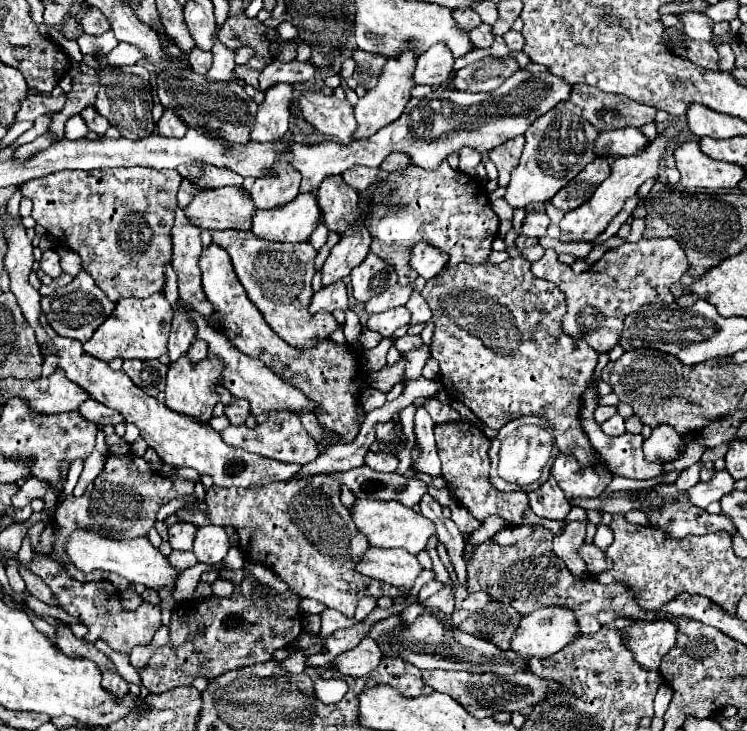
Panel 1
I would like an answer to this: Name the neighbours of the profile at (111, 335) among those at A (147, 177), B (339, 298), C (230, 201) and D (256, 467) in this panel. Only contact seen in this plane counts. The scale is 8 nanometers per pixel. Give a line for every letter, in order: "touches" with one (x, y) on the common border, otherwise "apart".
A: touches (139, 298)
B: apart
C: apart
D: touches (92, 356)

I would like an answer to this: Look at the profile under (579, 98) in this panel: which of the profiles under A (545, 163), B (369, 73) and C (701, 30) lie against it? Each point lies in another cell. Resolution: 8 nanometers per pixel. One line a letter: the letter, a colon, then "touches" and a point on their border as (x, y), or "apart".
A: touches (588, 121)
B: apart
C: apart

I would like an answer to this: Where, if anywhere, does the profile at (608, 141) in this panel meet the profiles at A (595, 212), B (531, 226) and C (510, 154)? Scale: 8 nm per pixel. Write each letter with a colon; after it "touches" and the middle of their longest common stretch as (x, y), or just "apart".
A: touches (636, 153)
B: apart
C: apart

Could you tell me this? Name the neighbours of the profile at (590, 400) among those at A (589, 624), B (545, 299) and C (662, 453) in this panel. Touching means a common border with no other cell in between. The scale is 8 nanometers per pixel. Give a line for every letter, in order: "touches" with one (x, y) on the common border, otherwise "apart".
A: apart
B: touches (582, 425)
C: touches (646, 458)

